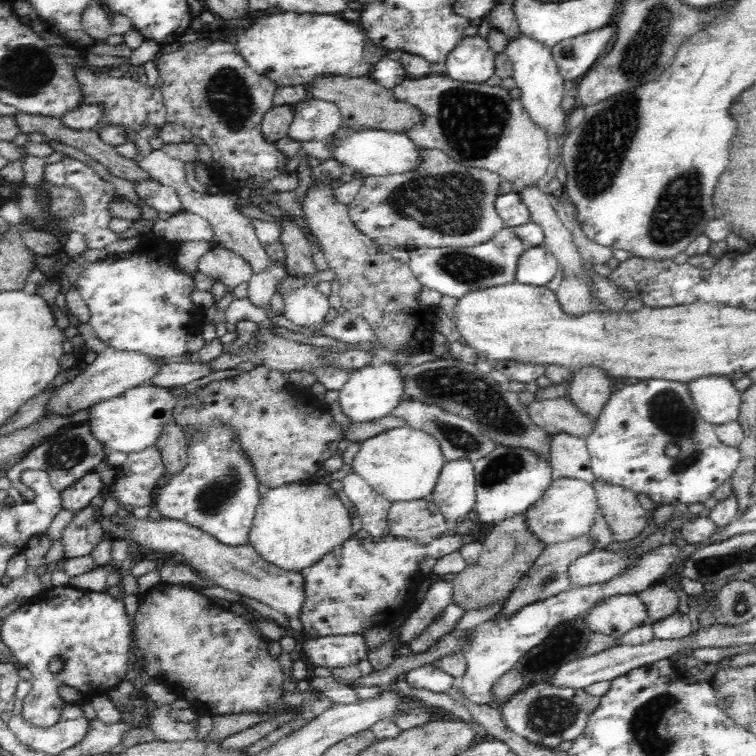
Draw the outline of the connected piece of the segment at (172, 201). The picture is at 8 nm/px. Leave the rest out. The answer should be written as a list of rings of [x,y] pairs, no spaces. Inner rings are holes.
[[[154,180],[134,181],[134,190],[138,198],[157,211],[178,214],[182,210],[181,198],[170,187]]]

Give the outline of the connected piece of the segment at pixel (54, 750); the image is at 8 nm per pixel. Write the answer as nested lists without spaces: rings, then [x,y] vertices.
[[[20,679],[15,692],[13,715],[7,722],[7,726],[16,735],[18,742],[21,742],[24,746],[27,746],[36,752],[59,755],[63,750],[72,748],[72,746],[78,744],[86,736],[89,729],[89,720],[84,715],[84,711],[82,712],[80,704],[74,706],[74,704],[66,703],[66,710],[62,710],[60,718],[57,720],[56,724],[53,724],[50,728],[34,728],[30,726],[29,722],[22,714],[23,700],[26,698],[26,695],[30,692],[30,690],[30,681]]]

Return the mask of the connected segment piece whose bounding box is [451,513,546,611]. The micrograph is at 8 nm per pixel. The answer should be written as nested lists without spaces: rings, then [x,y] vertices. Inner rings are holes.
[[[525,513],[509,517],[508,520],[491,524],[484,528],[481,536],[482,552],[476,564],[466,567],[451,580],[453,584],[452,601],[466,611],[479,609],[498,601],[504,601],[516,585],[531,570],[546,545],[543,540],[532,535],[527,526]]]

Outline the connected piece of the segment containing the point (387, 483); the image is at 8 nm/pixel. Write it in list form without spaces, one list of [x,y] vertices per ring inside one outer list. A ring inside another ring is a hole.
[[[409,427],[386,430],[359,445],[360,450],[352,465],[353,472],[390,502],[426,498],[433,492],[440,471],[446,464],[438,440],[422,430]]]

